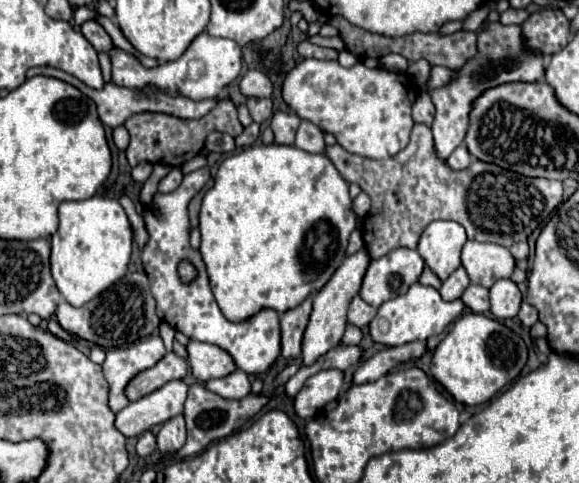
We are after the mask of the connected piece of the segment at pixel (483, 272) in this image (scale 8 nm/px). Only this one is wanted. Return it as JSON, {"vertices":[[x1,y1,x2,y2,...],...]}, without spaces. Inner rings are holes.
{"vertices":[[465,242,461,252,461,264,473,284,491,288,501,278,511,278,515,270,513,256,499,244]]}

